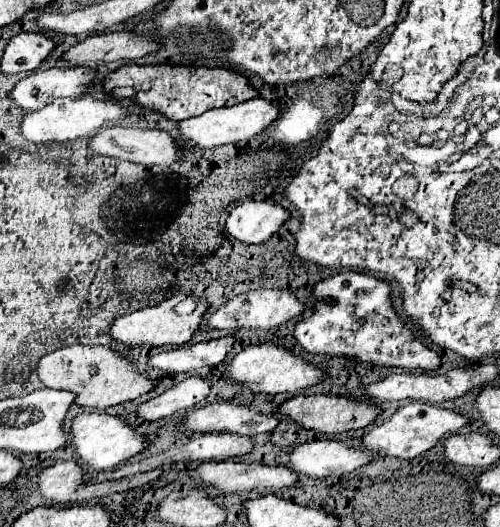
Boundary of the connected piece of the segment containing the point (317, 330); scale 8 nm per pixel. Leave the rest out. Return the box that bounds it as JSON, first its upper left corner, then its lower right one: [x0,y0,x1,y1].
[294,271,440,371]

